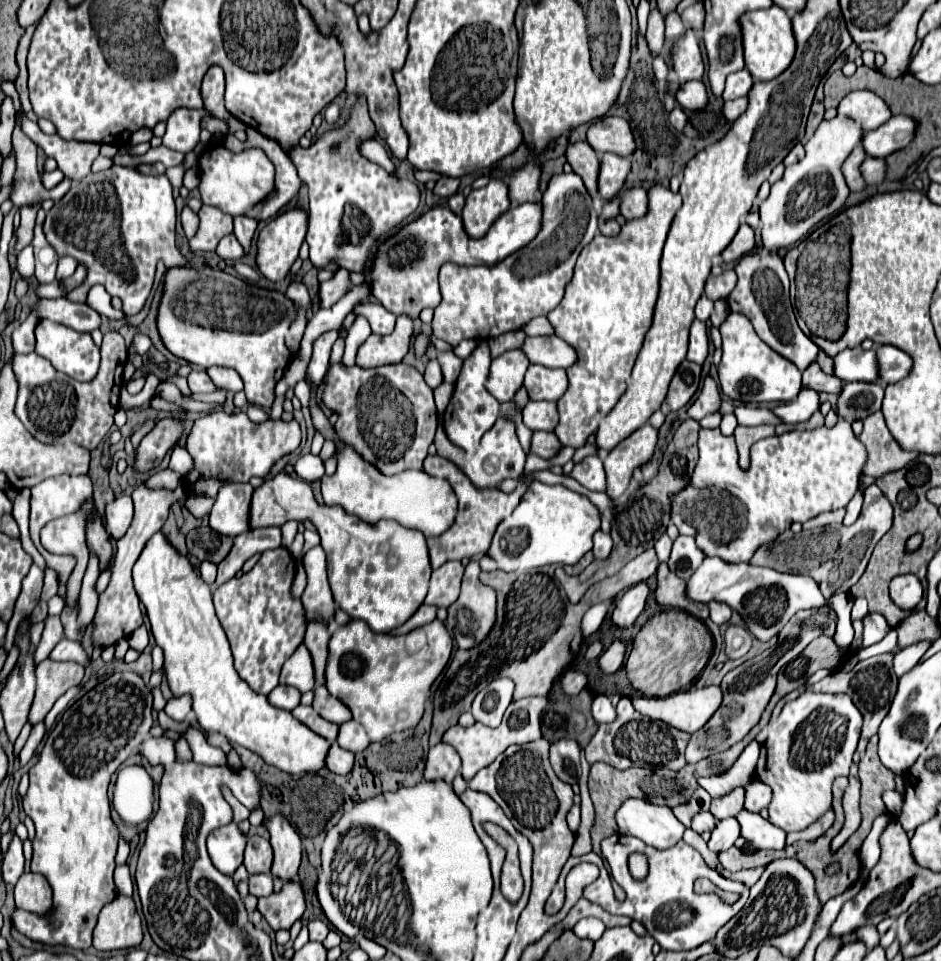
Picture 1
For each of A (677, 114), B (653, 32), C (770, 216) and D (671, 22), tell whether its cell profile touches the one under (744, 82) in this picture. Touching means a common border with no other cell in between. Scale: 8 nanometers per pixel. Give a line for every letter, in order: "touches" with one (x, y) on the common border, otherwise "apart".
A: apart
B: apart
C: apart
D: apart

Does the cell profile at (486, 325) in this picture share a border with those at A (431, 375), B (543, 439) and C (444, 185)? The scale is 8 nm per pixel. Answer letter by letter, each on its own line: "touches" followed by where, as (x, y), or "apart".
A: apart
B: apart
C: apart

